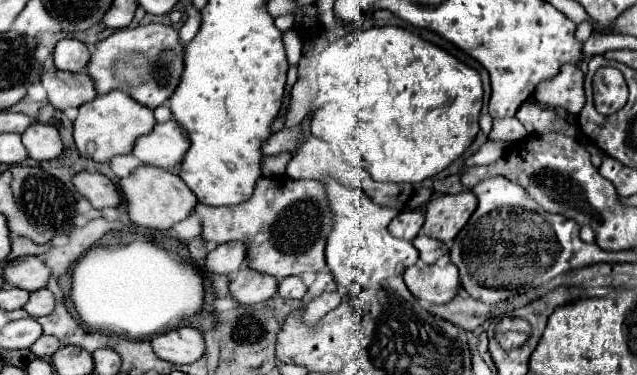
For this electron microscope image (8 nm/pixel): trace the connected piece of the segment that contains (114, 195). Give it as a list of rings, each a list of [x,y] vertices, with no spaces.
[[[77,172],[73,176],[73,186],[97,210],[109,208],[109,206],[119,206],[119,202],[121,202],[121,196],[119,196],[115,184],[99,172],[93,172],[93,174],[91,172]]]

